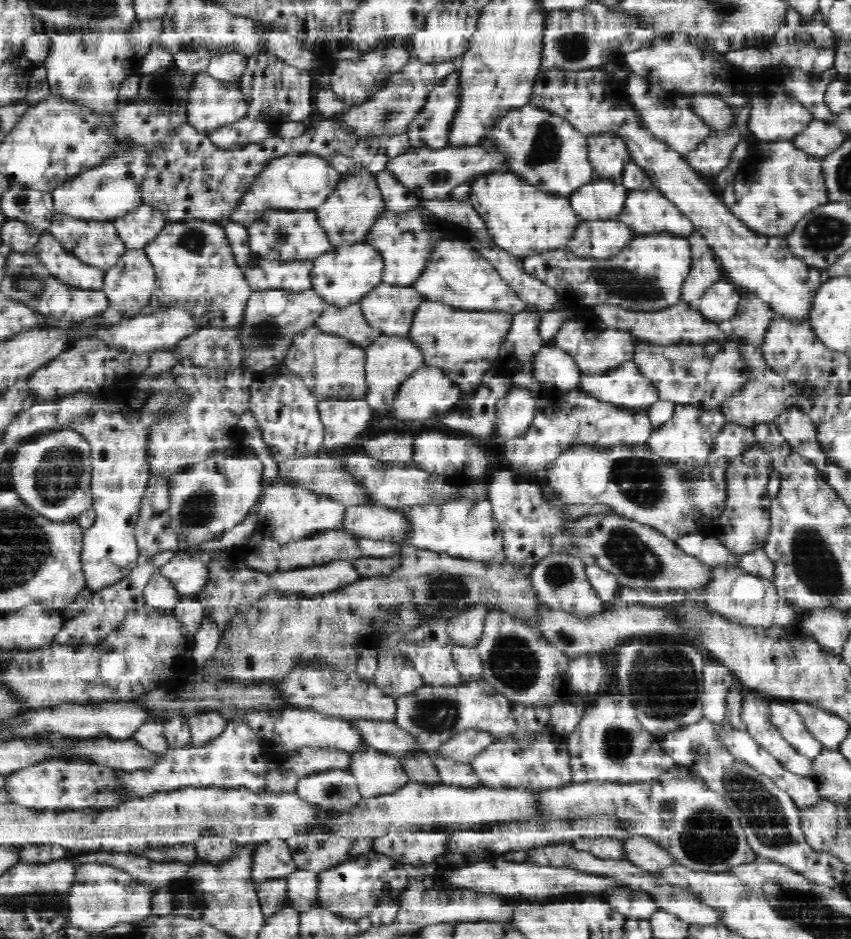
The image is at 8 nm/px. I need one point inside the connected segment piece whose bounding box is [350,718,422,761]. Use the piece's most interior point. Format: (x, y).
(388, 737)

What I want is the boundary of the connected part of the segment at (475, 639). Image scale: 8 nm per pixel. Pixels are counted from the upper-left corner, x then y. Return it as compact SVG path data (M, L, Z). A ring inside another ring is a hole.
M474 603L450 618L447 633L455 646L477 647L482 638L488 606Z

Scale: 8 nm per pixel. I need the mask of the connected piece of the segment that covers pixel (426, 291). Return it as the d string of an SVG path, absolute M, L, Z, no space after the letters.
M463 238L442 239L440 244L431 250L427 265L423 273L413 282L412 286L424 298L431 301L440 301L456 309L476 311L506 310L510 314L517 314L526 310L526 304L520 295L512 292L500 274L494 270L490 261L483 257L468 240Z

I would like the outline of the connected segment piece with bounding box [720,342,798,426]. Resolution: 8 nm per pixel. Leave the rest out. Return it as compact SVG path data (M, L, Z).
M748 343L737 344L740 346L740 352L744 357L744 362L748 365L749 380L740 390L736 390L736 394L732 394L732 398L728 398L720 410L724 413L726 422L735 424L744 424L744 426L754 426L760 423L772 422L776 416L780 416L782 412L786 412L790 406L796 404L798 398L798 390L787 378L781 377L776 370L772 370L767 365L765 358L762 356L762 350L758 350L756 346L748 346Z

